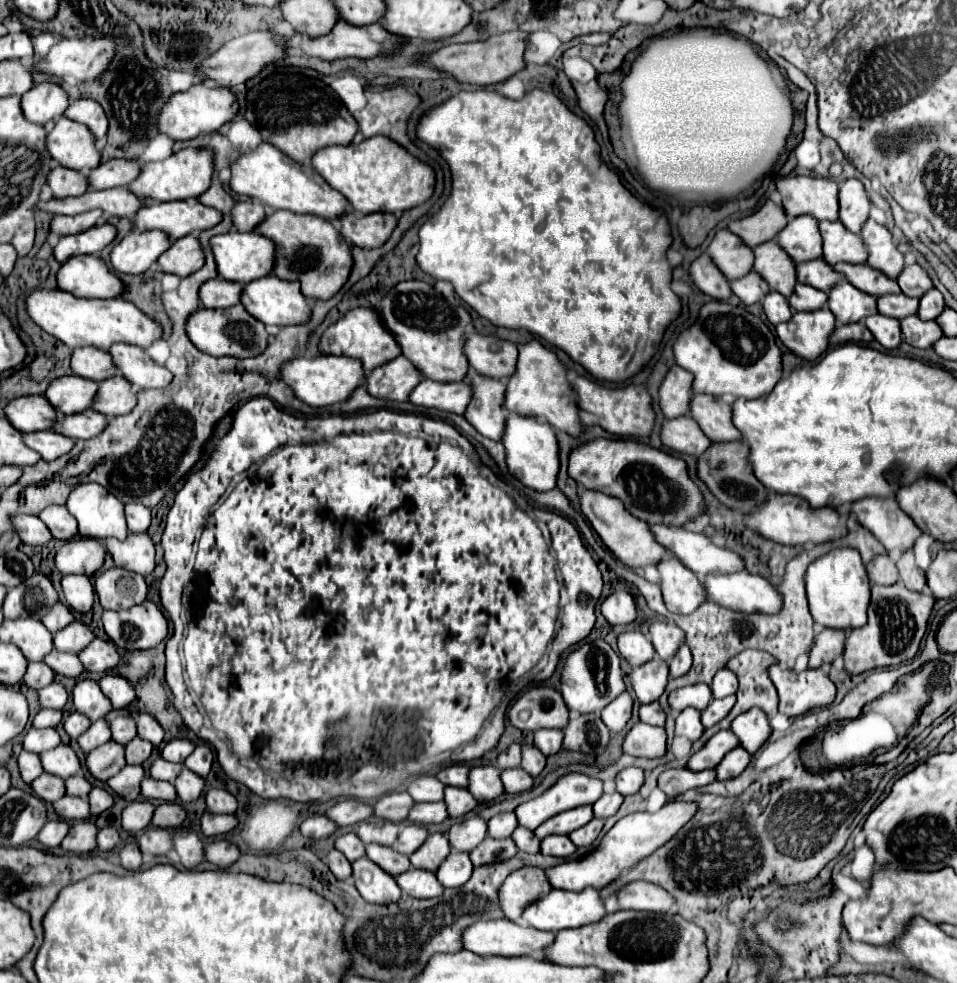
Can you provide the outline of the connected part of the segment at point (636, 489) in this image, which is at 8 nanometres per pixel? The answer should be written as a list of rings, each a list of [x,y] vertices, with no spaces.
[[[598,438],[582,444],[570,454],[568,474],[584,490],[596,490],[620,498],[624,508],[646,524],[686,526],[694,518],[706,514],[704,496],[690,478],[686,462],[640,442]]]

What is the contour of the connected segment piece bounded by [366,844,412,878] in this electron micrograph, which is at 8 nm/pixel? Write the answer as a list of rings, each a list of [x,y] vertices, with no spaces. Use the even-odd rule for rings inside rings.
[[[368,844],[368,846],[366,846],[366,856],[368,856],[374,864],[378,864],[384,872],[388,872],[390,876],[394,876],[394,878],[396,878],[398,874],[406,872],[406,870],[412,866],[410,860],[408,860],[408,856],[396,852],[396,850],[392,850],[392,848],[388,848],[388,846],[380,846],[380,844]]]

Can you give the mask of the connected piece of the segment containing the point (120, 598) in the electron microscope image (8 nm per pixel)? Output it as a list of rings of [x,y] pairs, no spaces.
[[[110,568],[98,576],[96,592],[104,610],[126,610],[146,600],[148,586],[140,574]]]

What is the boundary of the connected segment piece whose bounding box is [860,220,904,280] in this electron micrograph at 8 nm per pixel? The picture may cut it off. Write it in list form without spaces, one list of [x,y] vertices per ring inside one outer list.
[[[868,220],[862,228],[862,240],[868,248],[868,264],[880,272],[884,272],[888,278],[896,280],[900,272],[904,270],[904,256],[898,252],[898,248],[892,242],[892,234],[886,226],[876,224],[874,220]]]

